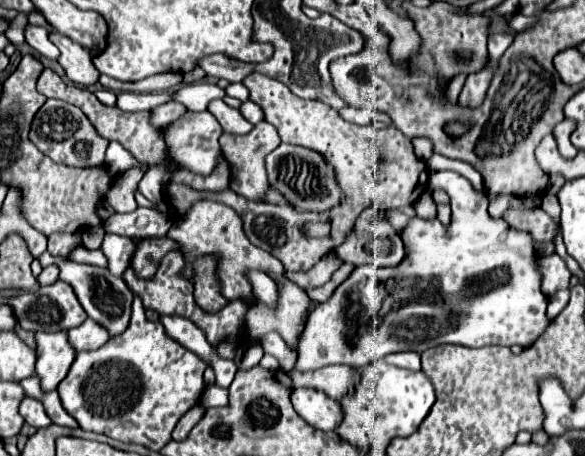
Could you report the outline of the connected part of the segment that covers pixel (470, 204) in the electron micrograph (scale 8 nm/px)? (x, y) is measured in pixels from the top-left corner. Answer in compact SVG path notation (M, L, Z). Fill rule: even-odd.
M445 170L433 172L429 176L428 187L431 191L436 189L446 190L446 171L447 171L447 195L451 199L451 225L445 229L445 225L441 225L441 221L425 221L425 219L411 219L409 227L405 229L403 233L403 241L405 245L411 249L411 255L403 259L403 263L399 263L397 267L391 267L391 269L377 269L373 265L361 265L357 267L349 279L345 279L335 291L333 295L319 303L315 307L315 311L309 315L307 319L307 325L301 333L301 339L299 339L299 347L297 347L297 361L295 361L295 367L293 371L315 371L319 367L327 367L327 365L335 365L335 363L343 363L343 365L351 365L351 367L365 367L373 361L377 361L379 357L385 357L389 353L397 353L397 351L419 351L423 353L425 349L429 347L435 347L435 345L443 345L443 343L455 343L455 345L465 345L465 347L485 347L485 345L521 345L521 347L527 347L531 345L543 331L545 327L549 325L547 321L547 297L541 293L541 275L537 275L537 265L533 263L535 259L535 251L533 251L533 239L531 235L525 235L523 231L517 231L517 229L511 229L505 221L501 219L491 219L489 213L487 213L487 195L485 193L477 193L473 191L471 183L463 177L463 175L457 175L455 171ZM363 279L365 283L369 279L375 279L377 281L377 293L379 297L383 299L383 295L389 291L387 285L391 287L391 303L377 303L377 305L363 305L359 295L361 295L361 285L363 285Z

